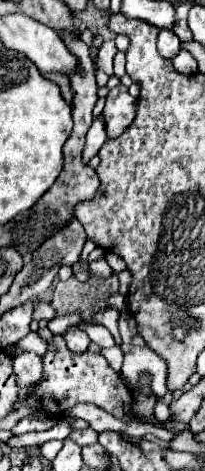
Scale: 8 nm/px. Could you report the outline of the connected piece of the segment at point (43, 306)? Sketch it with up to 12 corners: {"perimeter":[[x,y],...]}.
{"perimeter":[[39,303],[35,307],[33,319],[51,321],[55,309],[49,303]]}

